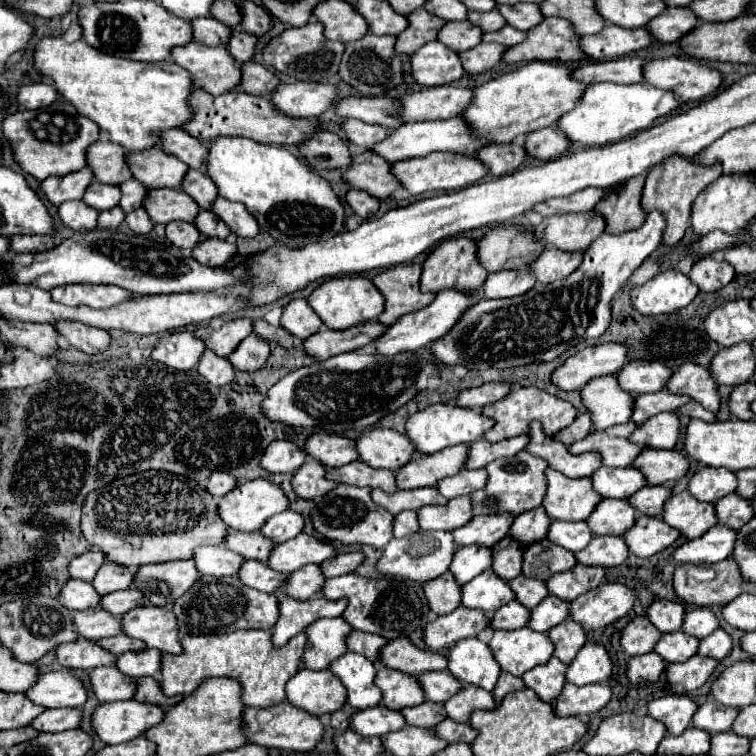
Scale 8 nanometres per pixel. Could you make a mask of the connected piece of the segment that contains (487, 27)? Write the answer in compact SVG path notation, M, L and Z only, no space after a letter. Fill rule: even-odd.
M491 10L491 12L469 12L467 20L473 26L481 28L483 32L493 32L493 30L499 30L501 26L505 26L505 18L501 18L501 14L497 14L497 10Z

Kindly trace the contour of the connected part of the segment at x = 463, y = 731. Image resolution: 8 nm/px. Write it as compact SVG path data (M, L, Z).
M449 718L443 720L439 726L435 726L433 732L441 740L447 740L447 742L467 742L467 744L471 744L473 738L477 736L477 732L469 724L459 724L459 722L453 722Z

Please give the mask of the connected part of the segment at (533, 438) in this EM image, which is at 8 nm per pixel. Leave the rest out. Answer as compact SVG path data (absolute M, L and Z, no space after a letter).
M531 422L527 434L529 434L529 444L525 450L531 456L547 460L547 464L553 470L561 472L567 478L585 478L601 466L601 462L597 462L595 454L579 454L579 456L569 454L565 444L551 440L551 436L543 434L539 422Z

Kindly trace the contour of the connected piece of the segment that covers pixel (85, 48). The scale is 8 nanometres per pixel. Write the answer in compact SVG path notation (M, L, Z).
M53 36L37 40L33 68L43 78L51 78L61 100L73 104L77 114L109 132L109 140L121 144L127 152L155 146L159 130L177 128L191 116L187 106L187 96L193 92L191 76L173 60L125 60L99 52L83 40L69 44L61 36Z

